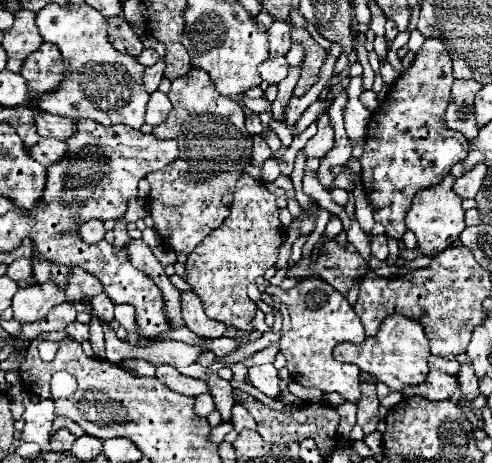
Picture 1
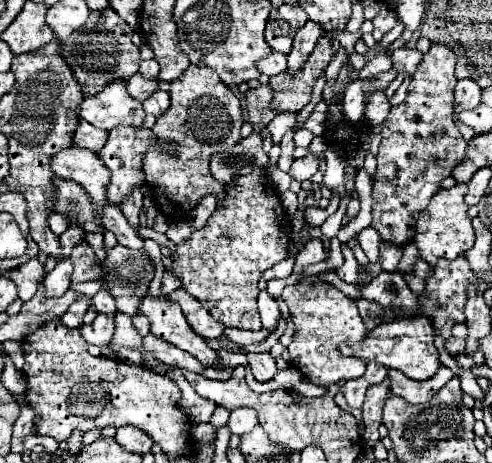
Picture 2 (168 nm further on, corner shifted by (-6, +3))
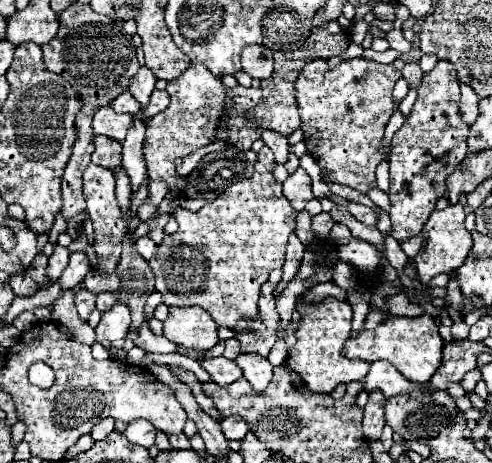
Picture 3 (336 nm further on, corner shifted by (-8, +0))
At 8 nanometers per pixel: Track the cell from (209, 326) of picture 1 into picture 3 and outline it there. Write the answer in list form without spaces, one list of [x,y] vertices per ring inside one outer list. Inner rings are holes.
[[[170,307],[170,315],[164,321],[164,335],[186,349],[212,349],[218,343],[218,329],[212,315],[200,307]]]

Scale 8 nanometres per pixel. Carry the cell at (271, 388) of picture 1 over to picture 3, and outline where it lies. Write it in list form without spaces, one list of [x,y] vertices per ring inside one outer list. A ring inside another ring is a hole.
[[[246,353],[240,355],[236,359],[236,363],[240,365],[240,369],[244,371],[244,379],[256,389],[256,391],[264,391],[272,379],[272,363],[258,355],[258,353]]]

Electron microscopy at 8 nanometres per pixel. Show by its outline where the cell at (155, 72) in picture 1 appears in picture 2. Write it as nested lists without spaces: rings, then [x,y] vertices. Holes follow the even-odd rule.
[[[134,74],[126,80],[126,90],[138,102],[144,102],[152,92],[158,90],[158,80],[144,80],[140,74]]]

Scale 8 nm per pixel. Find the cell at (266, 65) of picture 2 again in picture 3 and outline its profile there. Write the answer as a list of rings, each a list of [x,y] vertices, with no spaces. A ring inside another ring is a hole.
[[[250,45],[242,53],[244,71],[254,79],[268,79],[274,73],[272,51],[264,45]]]

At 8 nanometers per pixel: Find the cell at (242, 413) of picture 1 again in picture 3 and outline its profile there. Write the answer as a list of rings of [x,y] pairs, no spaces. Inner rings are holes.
[[[232,415],[222,421],[222,431],[224,431],[226,439],[242,439],[248,433],[248,423],[244,417]]]

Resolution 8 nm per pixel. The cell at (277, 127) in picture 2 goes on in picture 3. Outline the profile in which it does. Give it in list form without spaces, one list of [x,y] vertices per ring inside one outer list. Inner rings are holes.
[[[264,129],[262,133],[262,141],[274,151],[274,157],[278,163],[286,163],[288,159],[288,137],[284,133],[276,133],[272,129]]]

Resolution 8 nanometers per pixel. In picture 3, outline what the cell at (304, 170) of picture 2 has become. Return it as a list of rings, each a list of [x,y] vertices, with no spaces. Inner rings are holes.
[[[298,167],[296,173],[292,173],[284,181],[284,197],[292,203],[292,207],[296,211],[302,211],[298,207],[302,207],[306,201],[310,201],[314,197],[312,195],[312,179],[302,167]]]

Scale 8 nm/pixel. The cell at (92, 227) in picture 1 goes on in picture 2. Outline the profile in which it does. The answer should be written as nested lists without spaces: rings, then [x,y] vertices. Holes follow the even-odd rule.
[[[70,226],[62,236],[60,236],[60,246],[62,246],[62,256],[68,258],[72,248],[84,238],[84,230],[80,226]]]

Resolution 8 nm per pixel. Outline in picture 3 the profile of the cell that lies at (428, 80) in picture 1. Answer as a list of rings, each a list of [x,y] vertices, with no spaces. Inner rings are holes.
[[[438,61],[436,67],[424,75],[412,113],[392,137],[388,191],[392,219],[390,235],[398,243],[420,235],[424,223],[436,207],[436,201],[446,193],[446,177],[468,155],[468,125],[458,113],[458,99],[460,83],[454,65],[448,61]]]

